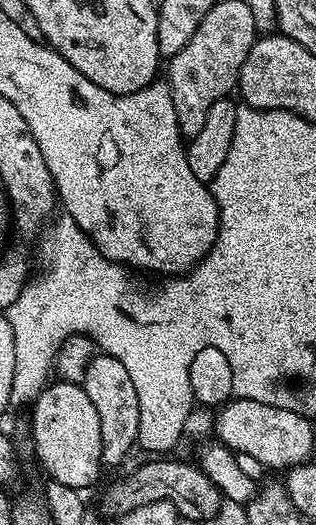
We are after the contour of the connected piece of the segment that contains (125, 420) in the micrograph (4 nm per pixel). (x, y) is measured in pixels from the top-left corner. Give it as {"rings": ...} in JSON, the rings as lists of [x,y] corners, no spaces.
{"rings":[[[105,353],[95,354],[80,385],[84,393],[88,393],[88,401],[92,401],[96,417],[100,417],[102,462],[107,468],[114,467],[117,463],[124,462],[129,457],[130,450],[138,443],[140,401],[136,401],[136,388],[128,377],[128,369],[124,369],[124,365],[116,361],[116,357]]]}

